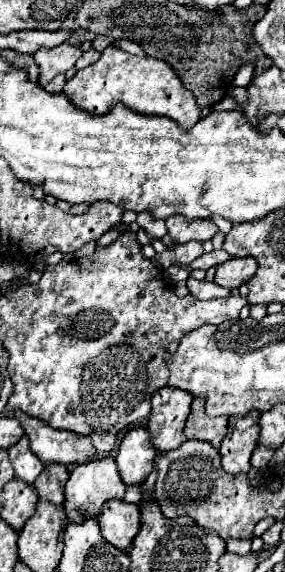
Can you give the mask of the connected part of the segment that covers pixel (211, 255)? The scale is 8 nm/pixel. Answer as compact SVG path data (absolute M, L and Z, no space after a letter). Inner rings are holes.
M214 250L214 252L208 252L208 254L202 254L200 258L196 258L196 262L188 264L188 270L194 270L194 268L202 268L202 270L208 270L210 266L218 266L226 260L230 260L232 256L226 252L226 250Z

